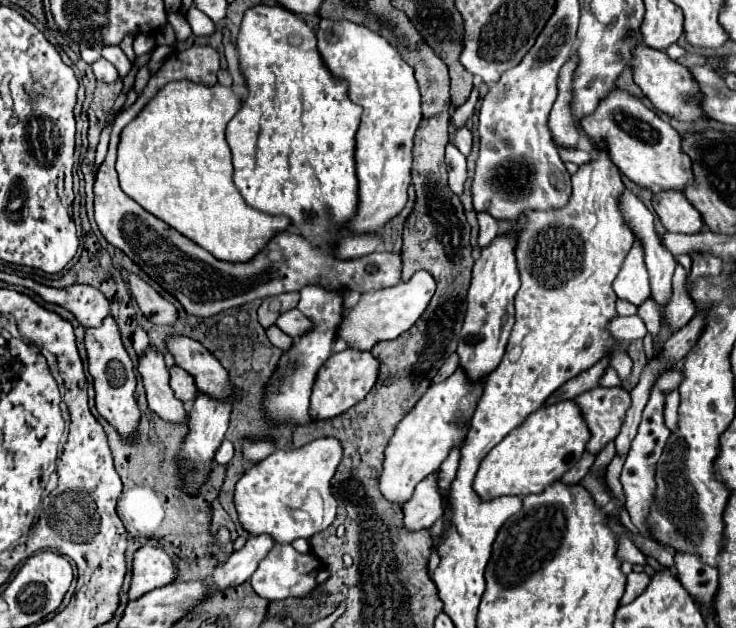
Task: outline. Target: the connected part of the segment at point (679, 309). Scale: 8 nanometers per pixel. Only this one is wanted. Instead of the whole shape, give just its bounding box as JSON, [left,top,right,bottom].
[665,262,695,330]

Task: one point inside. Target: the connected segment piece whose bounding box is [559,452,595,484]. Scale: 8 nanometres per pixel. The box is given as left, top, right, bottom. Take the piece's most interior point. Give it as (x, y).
(582, 467)

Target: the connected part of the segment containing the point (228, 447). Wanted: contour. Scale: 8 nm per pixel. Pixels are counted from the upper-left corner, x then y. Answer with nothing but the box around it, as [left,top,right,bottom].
[215,440,235,464]

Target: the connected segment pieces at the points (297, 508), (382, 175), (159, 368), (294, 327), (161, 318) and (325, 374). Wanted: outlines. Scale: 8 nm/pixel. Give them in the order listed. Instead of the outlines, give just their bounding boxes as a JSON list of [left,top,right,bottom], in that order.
[[235,438,343,544],[317,20,421,232],[139,346,189,424],[275,308,311,338],[129,274,177,326],[309,348,379,420]]

